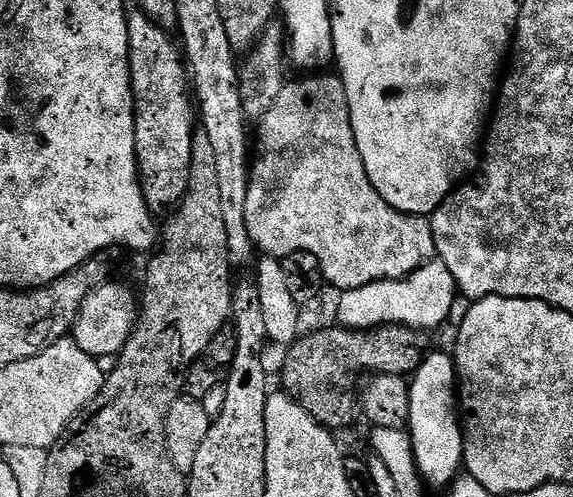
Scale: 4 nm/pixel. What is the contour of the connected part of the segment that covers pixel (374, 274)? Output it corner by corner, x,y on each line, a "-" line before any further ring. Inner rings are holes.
321,72
316,76
301,76
298,82
286,81
285,86
279,92
279,100
271,104
271,112
260,119
261,126
261,155
256,155
251,166
251,177
249,179
249,191
247,192
247,204
245,205
245,223
247,232
251,236
254,247
262,255
271,258
286,258
295,252
311,252
319,260
319,264
325,273
326,283
330,287
334,286
337,292
363,288
372,282
382,282
383,280
395,280
396,278
406,278
413,274
420,266
425,266
434,261
437,249
435,248
435,236
429,227
429,218
415,214
401,214
371,184
367,176
367,168
363,164
363,156
359,156
359,148
355,144
355,132
351,128
351,112
349,111
349,101
345,95
345,85
341,83
340,77
336,73

